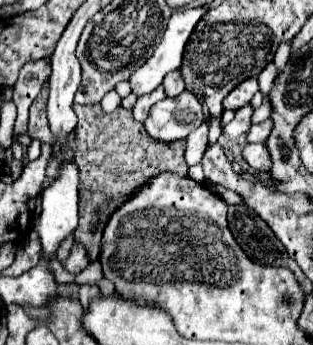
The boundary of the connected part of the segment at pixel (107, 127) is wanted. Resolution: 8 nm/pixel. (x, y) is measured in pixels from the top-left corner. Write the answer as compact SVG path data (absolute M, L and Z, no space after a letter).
M74 104L74 112L78 116L78 124L70 146L74 150L74 164L80 172L80 222L74 230L74 238L86 246L88 258L94 262L100 256L100 240L110 214L114 214L114 210L118 210L118 206L138 190L138 186L144 186L150 178L156 178L166 170L186 176L186 142L158 142L150 138L144 124L134 120L132 110L122 106L106 114L100 106Z

